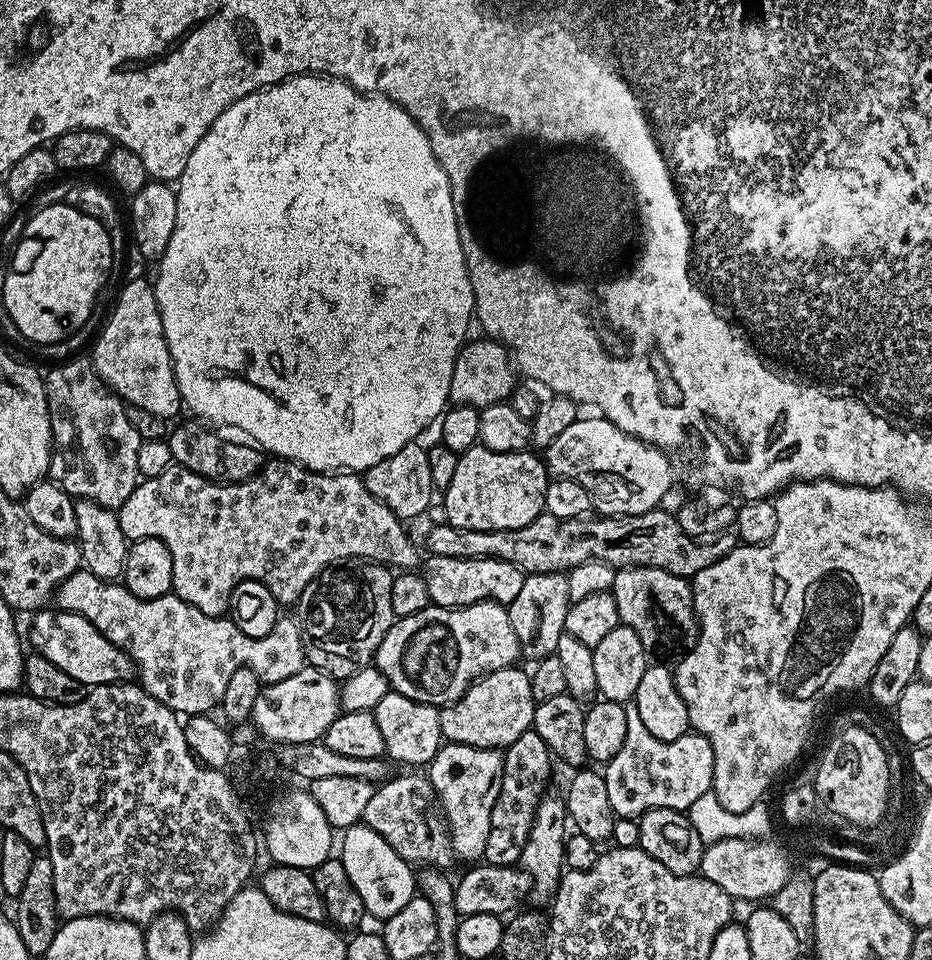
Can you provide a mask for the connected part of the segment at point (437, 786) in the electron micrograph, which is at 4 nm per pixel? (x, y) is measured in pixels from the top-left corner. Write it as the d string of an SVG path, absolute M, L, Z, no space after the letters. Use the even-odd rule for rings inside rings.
M451 742L441 743L438 754L433 758L432 763L427 765L426 775L436 791L440 811L443 812L444 819L448 821L448 833L452 839L452 854L457 861L480 862L484 860L486 838L490 838L490 818L494 810L494 802L502 790L503 769L504 752L501 749L479 748Z

